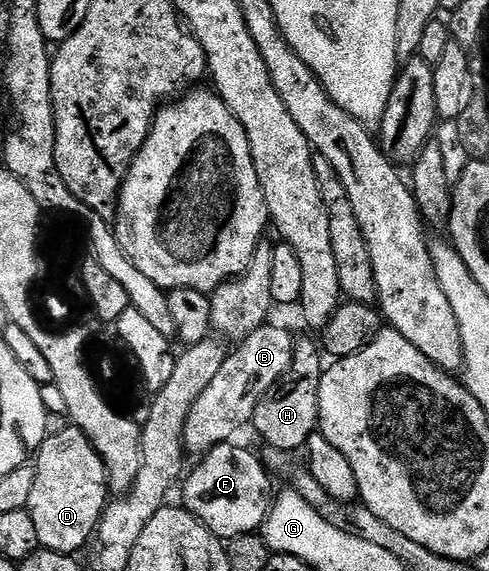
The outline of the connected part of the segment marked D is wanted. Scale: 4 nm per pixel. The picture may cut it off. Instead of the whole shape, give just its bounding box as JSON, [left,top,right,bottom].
[27,425,110,555]

